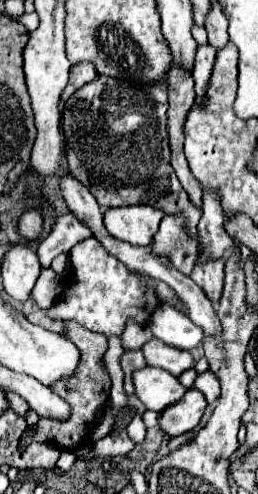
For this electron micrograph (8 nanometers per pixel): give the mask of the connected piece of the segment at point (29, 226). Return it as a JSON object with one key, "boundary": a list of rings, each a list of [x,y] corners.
{"boundary":[[[24,212],[18,222],[18,230],[24,236],[24,240],[38,238],[38,234],[42,230],[42,216],[38,212]]]}

